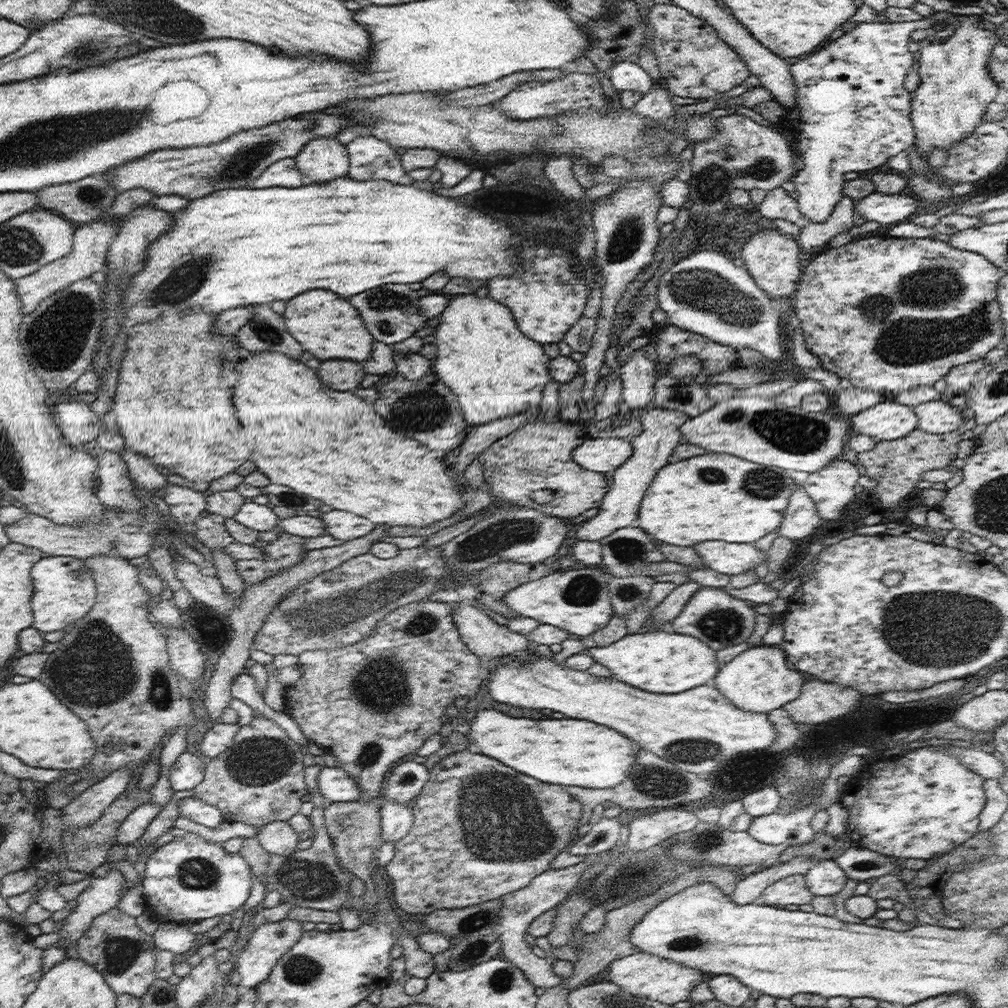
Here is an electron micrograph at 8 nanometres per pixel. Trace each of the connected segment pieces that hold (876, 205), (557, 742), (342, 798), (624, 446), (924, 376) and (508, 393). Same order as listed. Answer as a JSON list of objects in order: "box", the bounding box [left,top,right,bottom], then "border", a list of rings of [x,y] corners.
[{"box":[854,192,918,225],"border":[[[874,192],[856,200],[854,214],[860,213],[866,221],[873,220],[885,225],[901,223],[916,210],[918,210],[918,199],[915,196]]]},{"box":[468,710,640,789],"border":[[[480,710],[470,724],[468,734],[472,746],[476,744],[478,750],[490,758],[504,762],[506,766],[530,774],[536,780],[567,786],[583,786],[589,789],[603,789],[613,787],[627,777],[637,757],[637,747],[640,747],[626,736],[609,726],[600,726],[586,720],[576,718],[562,718],[562,720],[528,720],[528,718],[512,718],[500,714],[498,710]]]},{"box":[318,767,362,802],"border":[[[324,767],[318,775],[319,793],[332,802],[358,801],[362,789],[358,783],[340,767]]]},{"box":[573,438,633,472],"border":[[[589,438],[580,443],[574,453],[573,460],[585,470],[594,472],[614,472],[632,457],[633,446],[627,439]]]},{"box":[794,235,1004,397],"border":[[[877,235],[863,238],[860,236],[845,245],[832,247],[817,254],[812,258],[809,266],[802,270],[803,273],[795,290],[794,310],[800,324],[802,324],[805,346],[812,354],[818,356],[822,368],[838,374],[840,379],[848,379],[858,389],[878,392],[891,397],[900,390],[908,390],[912,386],[934,385],[937,380],[944,378],[954,366],[974,362],[986,356],[992,348],[996,348],[1000,344],[1004,336],[1003,320],[997,301],[997,290],[1002,270],[992,264],[985,256],[969,250],[960,250],[948,241],[931,238],[896,238]]]},{"box":[428,294,553,428],"border":[[[464,294],[452,297],[448,304],[441,314],[441,322],[428,334],[437,348],[432,371],[457,397],[468,428],[496,421],[498,418],[538,410],[544,388],[553,380],[549,373],[550,359],[544,353],[542,345],[526,338],[518,330],[512,312],[492,298],[476,298],[474,294]]]}]

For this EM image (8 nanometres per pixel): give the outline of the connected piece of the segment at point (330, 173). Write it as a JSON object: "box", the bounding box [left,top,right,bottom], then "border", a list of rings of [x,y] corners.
{"box":[295,138,349,182],"border":[[[314,138],[295,159],[307,182],[330,182],[349,174],[348,151],[337,138]]]}

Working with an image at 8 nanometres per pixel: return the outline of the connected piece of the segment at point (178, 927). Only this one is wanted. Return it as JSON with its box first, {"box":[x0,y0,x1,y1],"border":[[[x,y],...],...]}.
{"box":[155,922,196,954],"border":[[[160,922],[155,931],[156,947],[174,954],[188,952],[196,943],[196,935],[190,932],[189,922]]]}

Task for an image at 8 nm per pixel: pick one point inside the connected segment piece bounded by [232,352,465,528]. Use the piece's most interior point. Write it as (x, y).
(332, 445)

